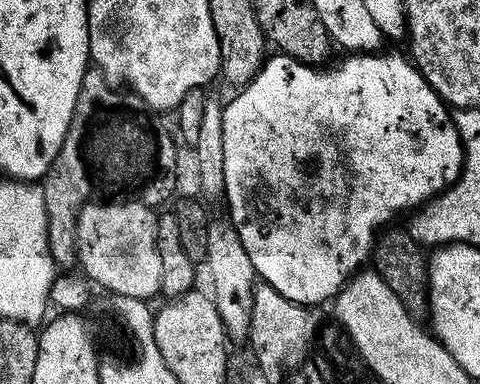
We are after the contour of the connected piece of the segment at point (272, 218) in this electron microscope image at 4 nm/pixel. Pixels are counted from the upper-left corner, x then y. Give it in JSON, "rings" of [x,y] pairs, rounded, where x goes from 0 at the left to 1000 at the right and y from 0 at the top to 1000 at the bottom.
{"rings":[[[825,135],[813,138],[810,146],[800,146],[802,141],[725,141],[715,148],[719,156],[710,167],[694,164],[690,172],[652,172],[631,167],[590,141],[567,143],[552,154],[533,201],[494,237],[500,242],[485,255],[483,271],[465,273],[467,404],[477,419],[492,417],[496,435],[508,438],[502,448],[477,445],[473,451],[471,521],[492,531],[494,547],[500,549],[481,557],[479,576],[494,599],[496,620],[502,622],[521,682],[527,685],[531,716],[548,737],[579,755],[579,766],[604,776],[615,792],[652,797],[650,792],[667,792],[673,781],[690,784],[706,768],[708,753],[723,737],[727,721],[740,719],[769,685],[796,596],[815,586],[823,576],[817,570],[831,552],[842,552],[848,542],[858,539],[865,544],[917,508],[919,482],[900,479],[894,490],[883,490],[883,469],[933,469],[925,474],[952,469],[967,445],[967,375],[958,365],[958,344],[950,333],[935,273],[927,271],[917,247],[894,224],[888,203],[879,203],[879,193],[848,143],[831,146]]]}

